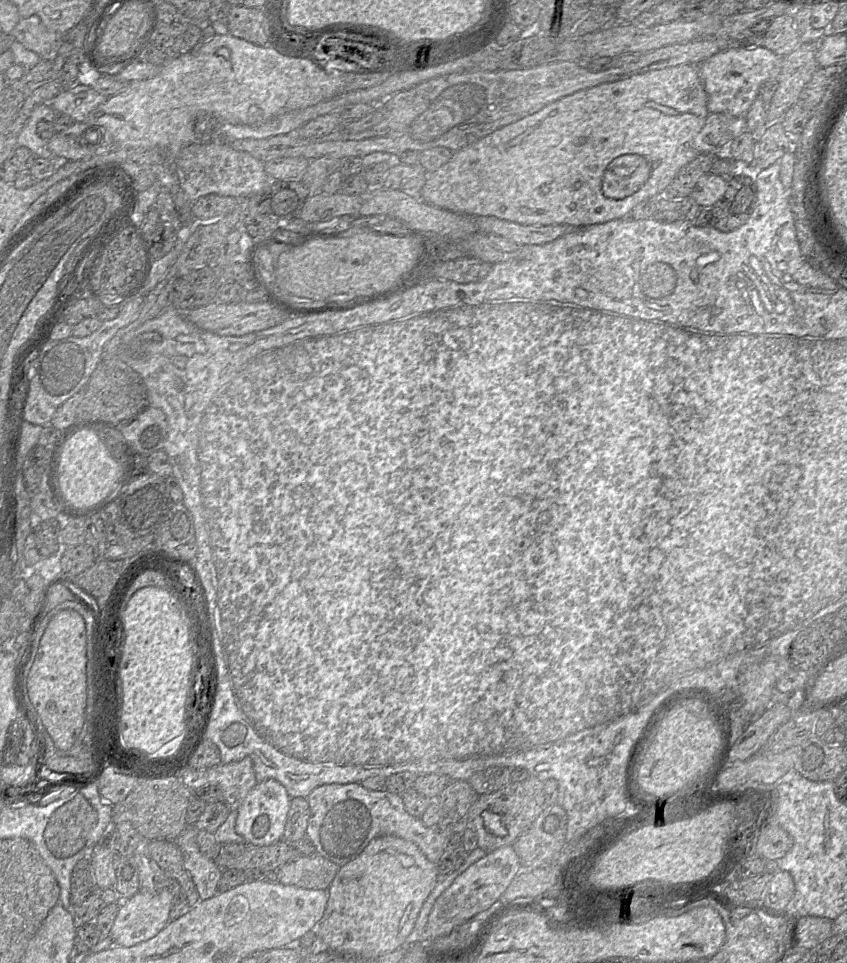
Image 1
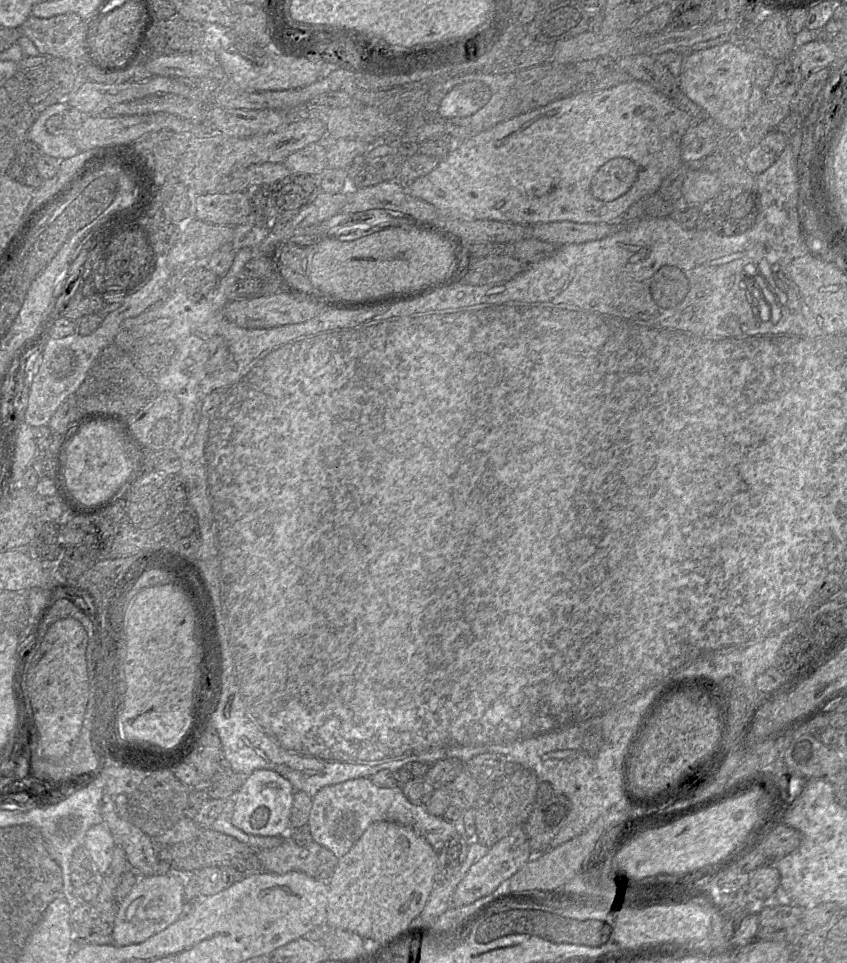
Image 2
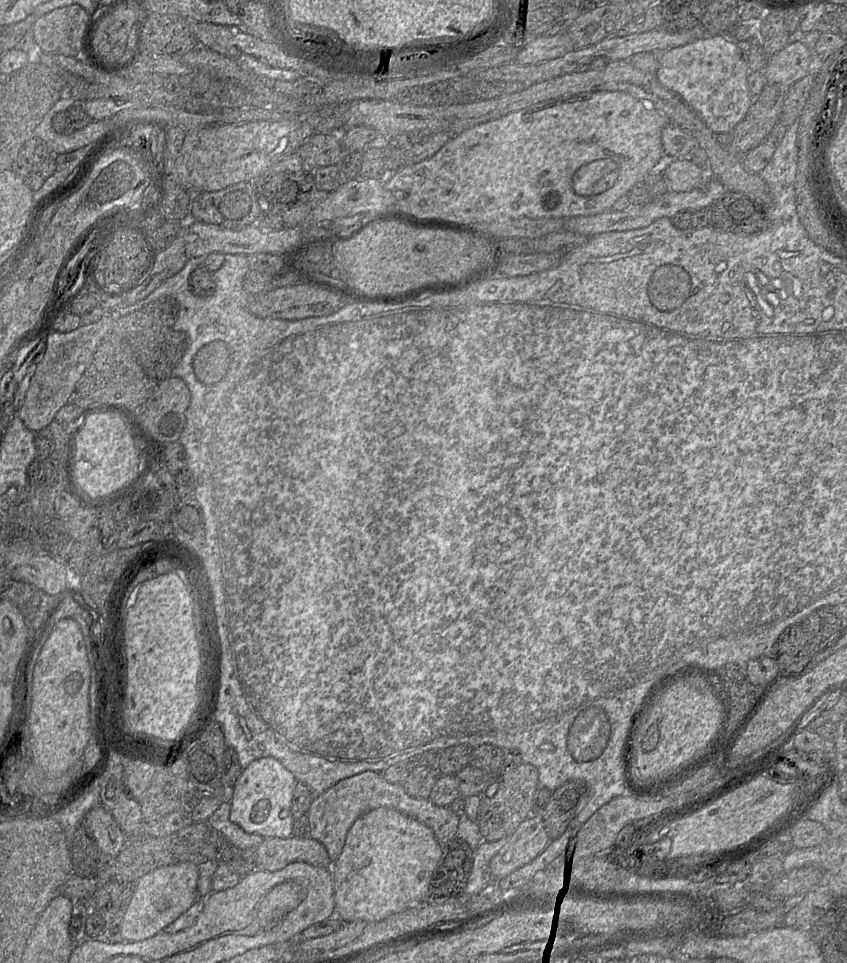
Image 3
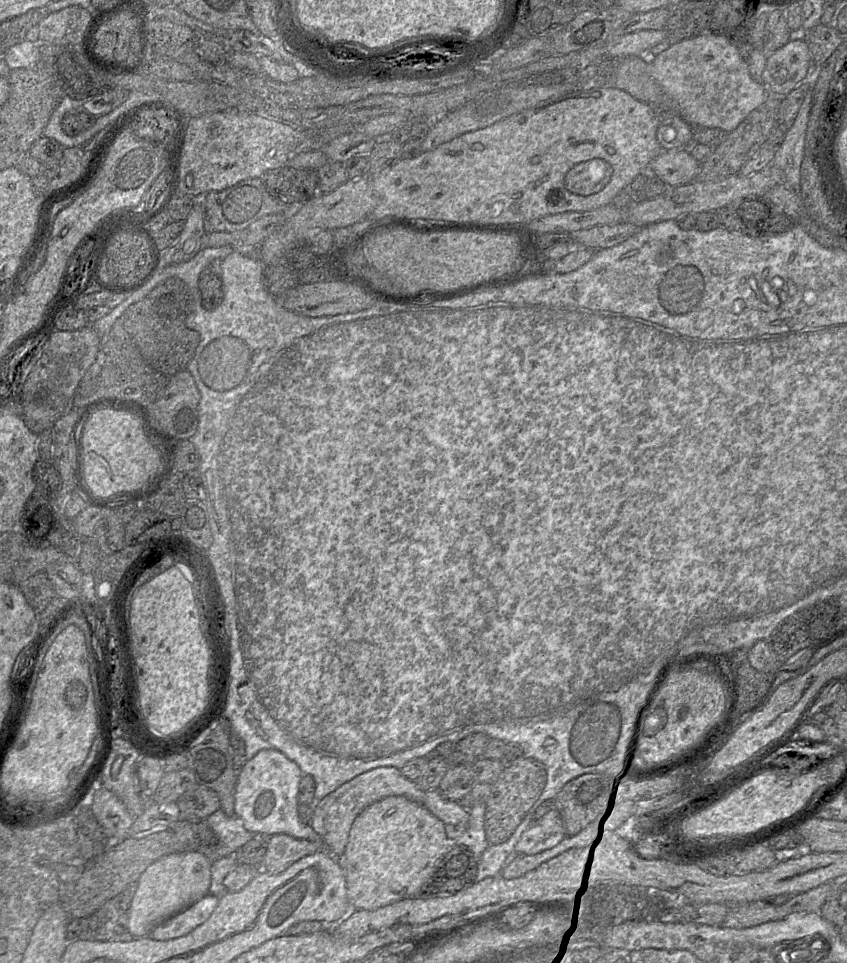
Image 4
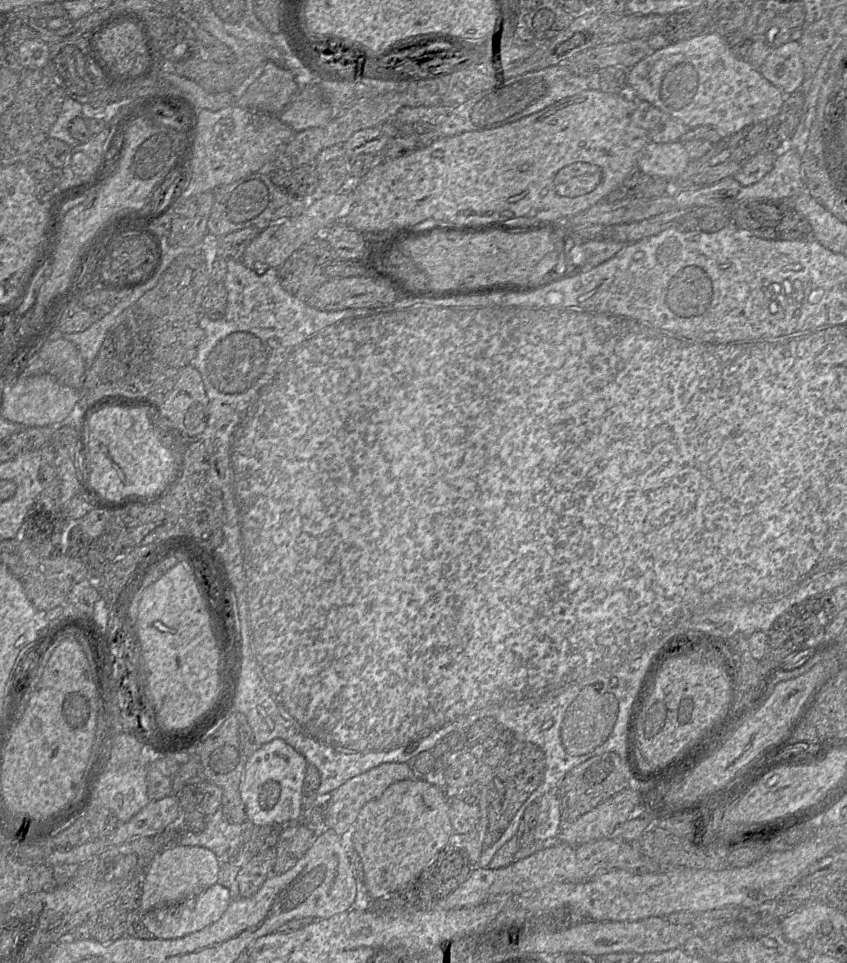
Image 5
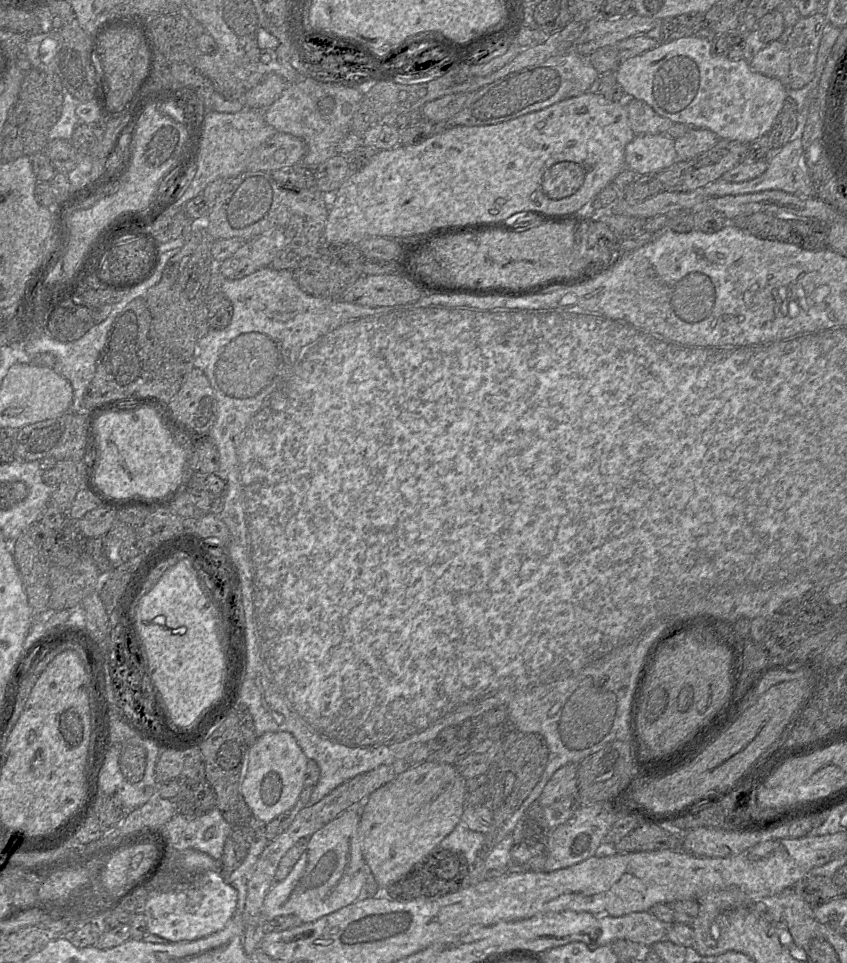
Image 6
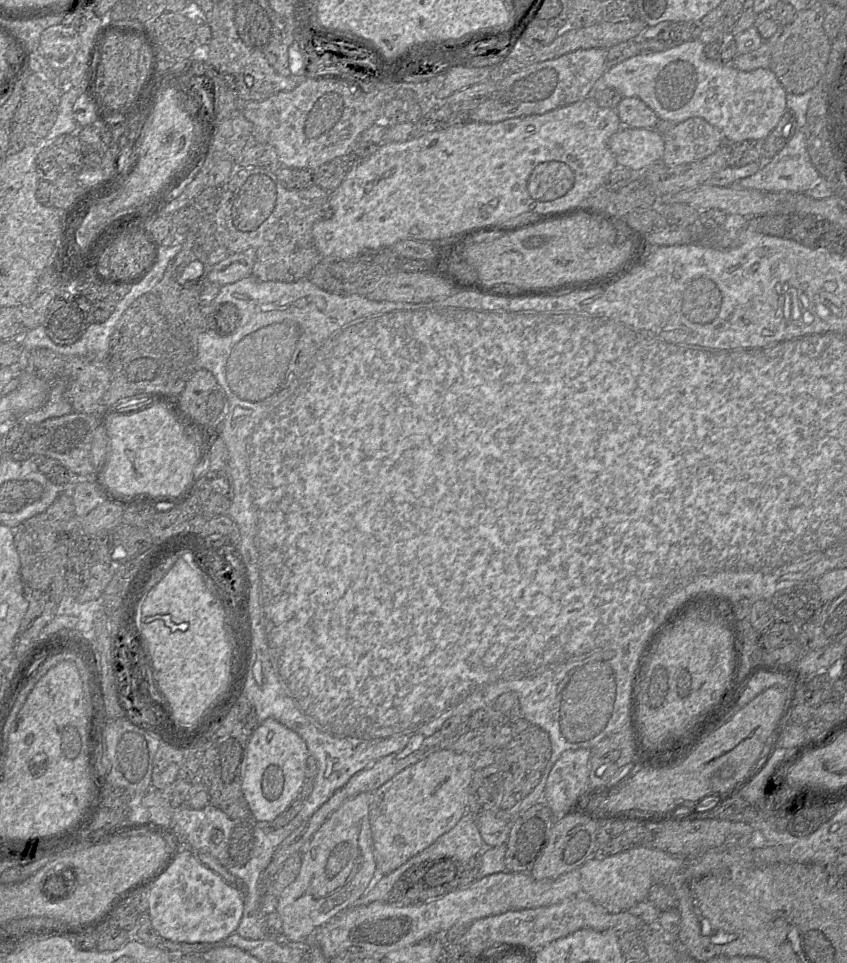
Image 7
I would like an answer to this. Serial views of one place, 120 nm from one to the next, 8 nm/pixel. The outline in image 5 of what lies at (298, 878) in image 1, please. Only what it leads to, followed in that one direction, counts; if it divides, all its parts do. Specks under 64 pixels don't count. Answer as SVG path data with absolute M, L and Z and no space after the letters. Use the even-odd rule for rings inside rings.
M302 823L287 824L276 843L274 874L284 874L306 854L316 839L316 833Z

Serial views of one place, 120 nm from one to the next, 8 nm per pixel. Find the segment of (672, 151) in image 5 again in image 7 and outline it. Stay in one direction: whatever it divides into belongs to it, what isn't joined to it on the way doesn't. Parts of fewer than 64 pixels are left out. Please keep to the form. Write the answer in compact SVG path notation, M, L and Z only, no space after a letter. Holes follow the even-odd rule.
M622 127L608 139L617 166L635 173L659 163L664 153L663 135L655 129Z

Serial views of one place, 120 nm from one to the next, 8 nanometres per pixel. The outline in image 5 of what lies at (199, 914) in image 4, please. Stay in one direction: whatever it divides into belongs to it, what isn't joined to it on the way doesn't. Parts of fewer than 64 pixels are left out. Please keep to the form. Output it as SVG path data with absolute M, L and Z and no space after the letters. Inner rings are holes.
M218 882L199 895L177 904L156 907L142 915L146 929L158 939L175 939L199 931L217 921L231 902L229 890Z

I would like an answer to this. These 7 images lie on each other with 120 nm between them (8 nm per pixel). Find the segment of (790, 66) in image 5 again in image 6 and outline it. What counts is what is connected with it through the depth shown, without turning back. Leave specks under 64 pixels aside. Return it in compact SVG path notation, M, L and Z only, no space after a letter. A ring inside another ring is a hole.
M776 40L766 44L749 61L749 64L753 71L776 78L786 84L789 76L789 53L786 42Z

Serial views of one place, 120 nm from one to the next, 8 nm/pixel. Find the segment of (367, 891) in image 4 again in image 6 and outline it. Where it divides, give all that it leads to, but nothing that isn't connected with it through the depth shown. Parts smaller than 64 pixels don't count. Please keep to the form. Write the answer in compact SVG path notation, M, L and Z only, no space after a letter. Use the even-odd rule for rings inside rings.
M424 761L413 768L398 775L394 780L375 790L360 806L359 839L362 847L362 854L367 866L370 868L379 888L388 888L390 885L401 879L408 871L424 857L426 857L439 843L449 835L459 824L465 808L466 779L456 770L454 765Z

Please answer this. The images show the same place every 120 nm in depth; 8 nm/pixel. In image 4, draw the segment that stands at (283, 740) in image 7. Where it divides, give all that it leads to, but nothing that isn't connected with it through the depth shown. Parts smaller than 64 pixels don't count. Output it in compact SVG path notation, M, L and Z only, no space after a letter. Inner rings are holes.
M262 749L254 757L247 760L238 772L235 785L235 816L241 820L244 828L253 835L275 835L287 834L297 839L306 839L320 843L327 849L322 838L317 834L310 824L304 824L298 816L298 791L302 778L299 766L283 753L275 749Z

